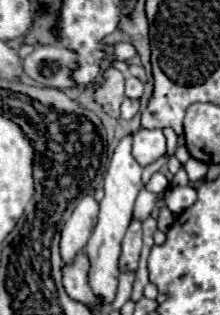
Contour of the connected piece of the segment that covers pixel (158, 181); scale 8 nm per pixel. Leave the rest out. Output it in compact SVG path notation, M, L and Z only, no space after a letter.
M154 172L154 174L152 174L152 178L148 180L148 184L146 184L144 188L146 188L146 190L150 190L150 192L162 192L166 186L168 186L166 176L164 176L162 172Z

